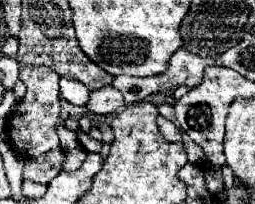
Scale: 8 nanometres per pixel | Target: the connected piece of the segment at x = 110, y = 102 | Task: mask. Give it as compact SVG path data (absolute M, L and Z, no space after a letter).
M106 85L106 87L90 93L90 101L86 107L94 115L108 115L108 113L116 113L118 109L122 109L124 99L118 93L118 89L112 89L112 85Z

